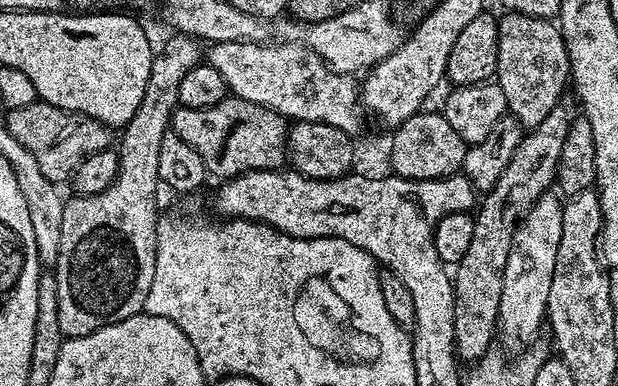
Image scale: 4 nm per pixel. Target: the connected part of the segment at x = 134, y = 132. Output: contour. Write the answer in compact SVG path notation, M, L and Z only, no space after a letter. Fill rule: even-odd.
M179 32L173 33L173 38L168 38L164 42L164 47L157 49L152 56L150 64L150 80L146 80L146 93L142 95L142 104L138 104L138 112L134 112L134 116L122 128L124 139L121 140L120 146L118 142L118 153L120 155L120 163L118 164L118 172L116 179L110 184L110 188L106 188L106 192L98 192L97 194L81 194L72 196L64 203L64 211L62 212L62 244L58 248L58 260L54 267L54 273L58 280L58 324L62 324L62 332L65 338L77 338L78 336L90 336L90 332L98 332L98 328L106 328L106 324L114 324L118 320L126 320L130 316L141 313L144 310L144 301L150 292L150 284L154 284L154 264L156 263L156 228L158 225L158 213L156 214L156 193L162 190L160 181L160 173L158 172L158 156L162 152L162 136L170 133L170 123L172 113L180 105L178 100L178 84L182 84L182 80L186 76L186 72L190 72L190 68L201 65L202 49L201 43L197 39L191 38L189 34Z

